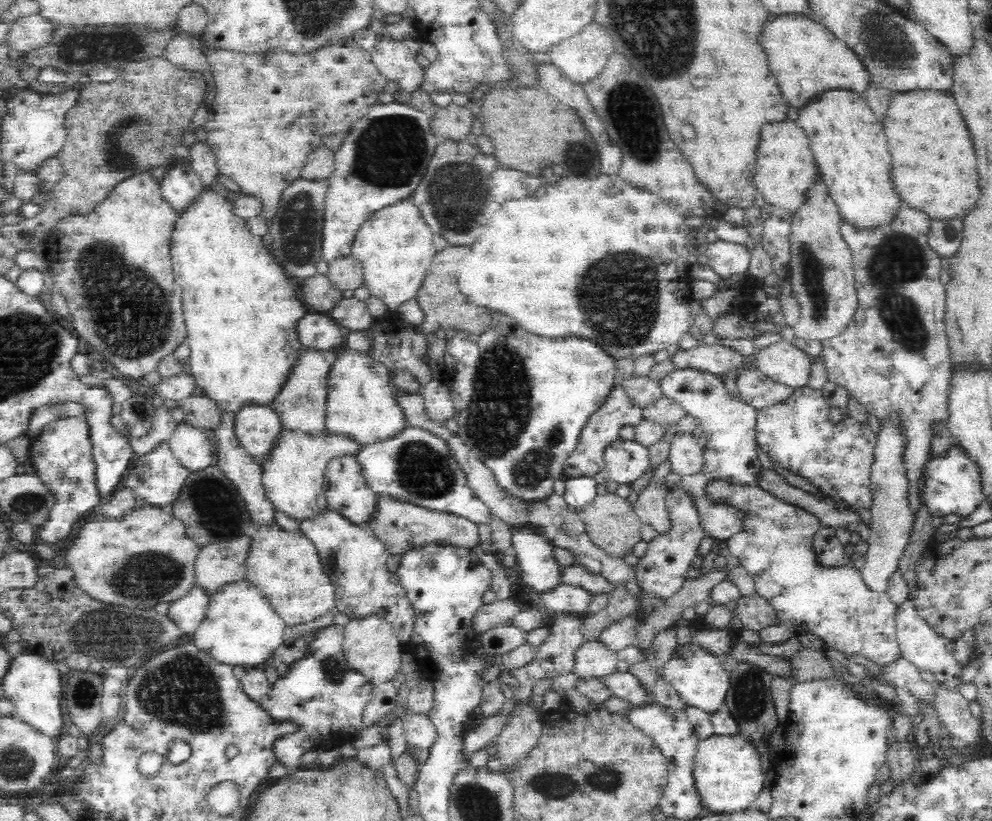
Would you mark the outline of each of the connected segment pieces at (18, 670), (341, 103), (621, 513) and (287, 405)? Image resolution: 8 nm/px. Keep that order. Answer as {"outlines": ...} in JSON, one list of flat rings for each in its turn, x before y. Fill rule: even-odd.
{"outlines":[[[22,653,11,662,8,674,1,682,4,690,4,698,12,702,13,709,11,717,14,720,24,721,32,725,37,731,58,740,64,736,64,716,60,700,64,691,62,690,61,675,56,663,46,660,38,654]],[[348,40,344,44,336,44,336,46,328,46,322,48,318,52,312,54,300,54,300,56,290,56,286,52,275,54,274,52,266,52,264,55,245,56,244,54,233,54,232,52,216,52,216,54,209,54,208,61,211,66,211,73,214,77,214,100,211,104,211,109,208,116,208,121,205,124,207,132,207,143,216,154,217,165,219,172,228,176,230,180,234,180,240,187,240,192,258,198,263,203,263,210,261,212,268,220,275,216,278,210,278,202,284,189,296,179,301,178,301,170,306,160,306,156,312,152,312,149,318,148,322,144,322,136,326,134,347,134,352,126,362,116,368,113,368,109,376,104,376,99,379,94,384,92,384,86,389,81,384,78,380,71,374,66,371,61,371,54,361,50,353,44,353,40]],[[616,493,598,495,596,500,581,508,578,513,581,520,584,521,592,543,612,558,626,558,628,554,632,554,636,544,642,540,643,523,636,514,634,506,626,498,620,498]],[[306,349,300,353,299,359,292,367,288,382,276,396,271,407,279,416,286,432,302,432,306,435,322,435,325,437,329,430,325,425,329,374,338,353,334,350,319,351]]]}

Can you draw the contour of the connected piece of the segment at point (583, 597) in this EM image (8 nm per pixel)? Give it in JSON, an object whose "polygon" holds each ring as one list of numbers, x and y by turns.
{"polygon":[[562,583,555,588,555,591,549,593,541,596,541,607,546,609,550,615,560,611,567,613,586,612,590,608,592,598,594,598,591,592,581,586,566,583]]}

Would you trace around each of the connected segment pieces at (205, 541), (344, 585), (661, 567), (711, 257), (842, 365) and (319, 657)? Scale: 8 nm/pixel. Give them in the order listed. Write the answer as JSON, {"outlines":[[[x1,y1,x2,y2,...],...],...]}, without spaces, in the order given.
{"outlines":[[[207,467,200,472,192,472,181,490,180,497,174,502,173,515,184,524,186,535,201,549,220,540,229,541,245,535,248,527,253,524,245,501,219,467]],[[328,510,314,522,302,523,301,530,314,543,323,567,336,587,337,612,346,614,351,620,378,616,393,626,403,645,408,644,415,628,415,615,397,573,388,571,385,565,391,554,372,528,351,524,340,513]],[[682,487,672,488,665,497,665,510,668,512,669,530,656,536,641,556,639,563,634,566,643,588,643,592,650,597,671,598,678,592,684,582,686,574,692,569,692,560,698,556,698,548,702,539,706,537,706,529,702,517,695,506,695,501,688,496]],[[717,239,710,243,705,252,707,265,719,276,732,276,748,272,751,253,745,245]],[[904,204,904,206,900,207,900,212,891,226,879,228,877,232,858,229,852,227,852,225,846,221,842,221,842,234,844,235,854,258,855,287,858,293,859,307,852,322,848,324,848,328,846,328,842,335,821,342,823,345,823,352,821,355,823,357,824,365,826,365,829,381,838,386,844,387,844,389,848,391,848,396,856,398,856,400,858,400,858,402,860,402,866,411,869,412,869,414,872,414,874,418,877,418,880,422,888,423,888,425,894,425,894,427,900,431,900,435,902,435,902,439,904,439,904,444,902,444,901,464,904,468,907,481,905,498,907,499,908,509,910,510,910,513,912,513,912,522,914,522,914,524,916,524,915,518,918,511,926,508,923,500,924,490,922,488,922,482,925,465,932,459,932,442,940,433,949,430,949,418,951,413,949,409,949,398,952,388,951,380,953,377,953,368,945,333,944,312,946,291,945,285,940,282,940,272,942,272,940,262,942,258,935,250,932,250,928,244,928,233,931,220,932,218,928,218,926,212,916,210,916,208,908,206,908,204]],[[330,625,321,629,314,639,310,650,303,659,293,662,289,669,271,684,268,692,260,698,259,705,268,714,282,722,296,724,296,731,278,739,274,749,277,760,285,765,290,772,299,770,300,756,308,751,320,751,330,747,340,747,353,739,356,728,360,726,360,718,366,703,370,700,372,685,359,672,352,670,343,655,343,627]]]}

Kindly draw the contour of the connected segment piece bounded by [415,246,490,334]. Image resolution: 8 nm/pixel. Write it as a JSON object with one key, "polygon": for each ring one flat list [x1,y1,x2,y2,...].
{"polygon":[[446,246,434,256,432,265,428,267,424,282,415,296,419,306,425,313,425,319,419,327,425,333,434,333,440,328,454,327,458,331,467,330,468,332,480,334,488,330,490,324,490,310,470,304,465,294,458,290,457,272,458,262,462,256,470,252,470,246]]}

